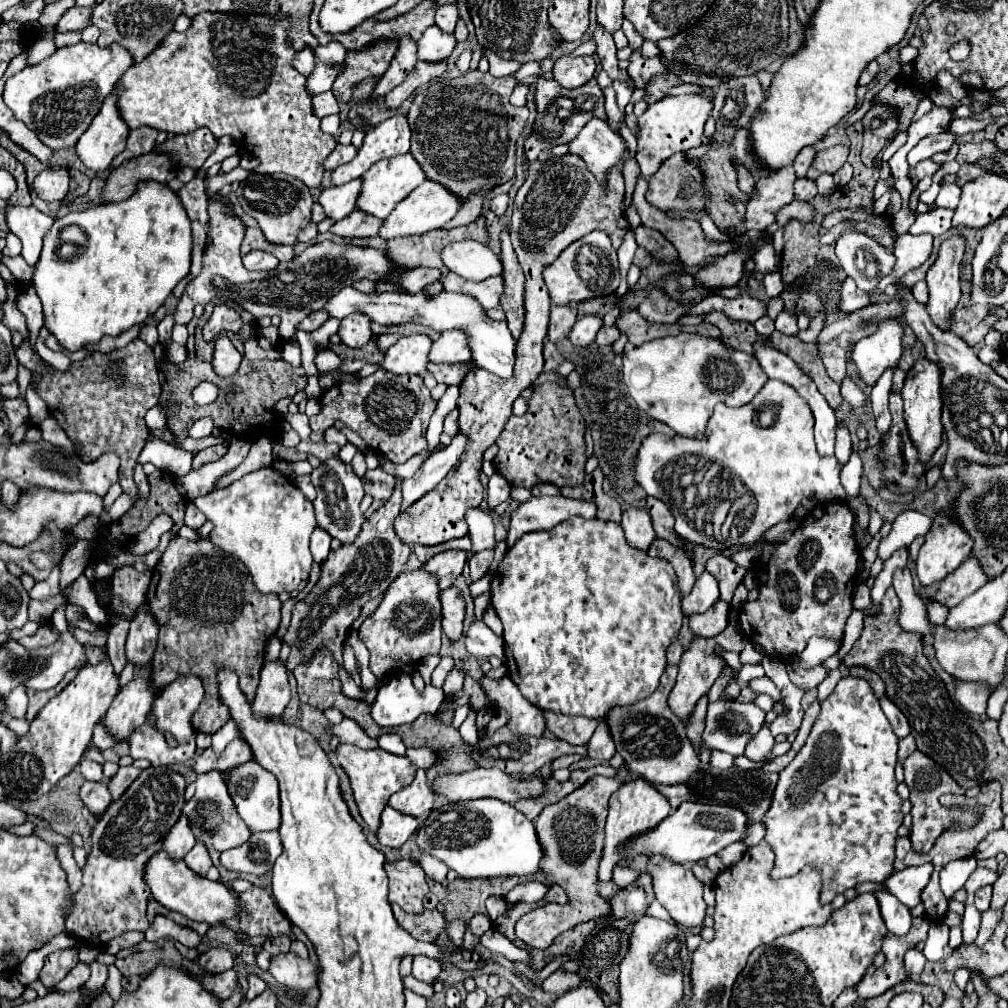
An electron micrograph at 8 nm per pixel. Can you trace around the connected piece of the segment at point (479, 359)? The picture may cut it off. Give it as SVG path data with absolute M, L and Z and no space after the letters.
M344 287L340 293L336 293L328 303L326 309L330 317L334 319L344 319L354 311L362 311L370 317L370 321L376 321L380 325L388 323L420 323L426 325L434 331L446 331L446 329L462 329L470 337L470 349L472 349L472 361L486 369L492 371L494 375L502 379L510 379L512 367L514 367L514 349L516 349L516 339L512 337L506 321L492 321L486 317L484 309L478 305L476 299L468 295L458 295L458 293L440 293L432 299L424 291L410 295L410 293L360 293L354 287Z

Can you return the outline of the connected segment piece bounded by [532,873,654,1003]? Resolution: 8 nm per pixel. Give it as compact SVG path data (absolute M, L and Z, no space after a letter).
M640 873L640 877L636 879L636 887L628 887L624 889L624 893L620 891L616 897L610 899L612 903L612 913L602 917L602 919L594 919L582 925L576 925L576 929L562 933L554 945L550 949L540 951L540 957L532 957L532 969L542 969L546 963L562 957L562 955L572 955L576 957L580 969L578 975L582 977L582 983L592 985L594 989L606 993L610 997L612 1003L618 1001L618 967L626 955L626 949L630 947L630 929L634 927L634 921L638 921L638 917L646 915L648 905L652 903L652 877L650 873Z

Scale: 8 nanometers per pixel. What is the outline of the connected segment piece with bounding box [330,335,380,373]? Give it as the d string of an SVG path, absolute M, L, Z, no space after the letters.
M374 335L366 347L362 349L346 349L346 345L332 345L330 349L336 351L344 363L340 365L338 371L342 373L356 373L360 371L364 365L370 365L370 363L378 363L380 361L380 351L378 351L378 335Z

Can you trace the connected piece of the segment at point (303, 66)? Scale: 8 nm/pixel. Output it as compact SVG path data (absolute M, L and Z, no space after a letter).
M306 47L306 49L300 49L292 61L292 65L304 75L308 77L312 71L314 71L314 65L316 65L316 57L314 57L314 49Z

